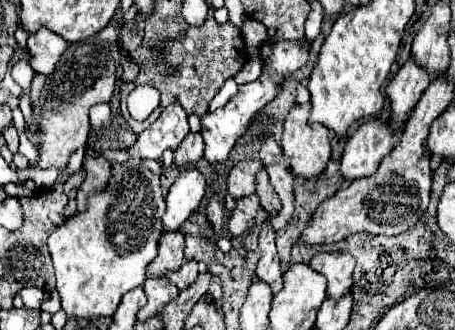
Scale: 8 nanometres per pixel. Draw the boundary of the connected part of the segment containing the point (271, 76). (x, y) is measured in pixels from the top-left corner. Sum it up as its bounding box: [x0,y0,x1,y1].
[202,38,310,164]

